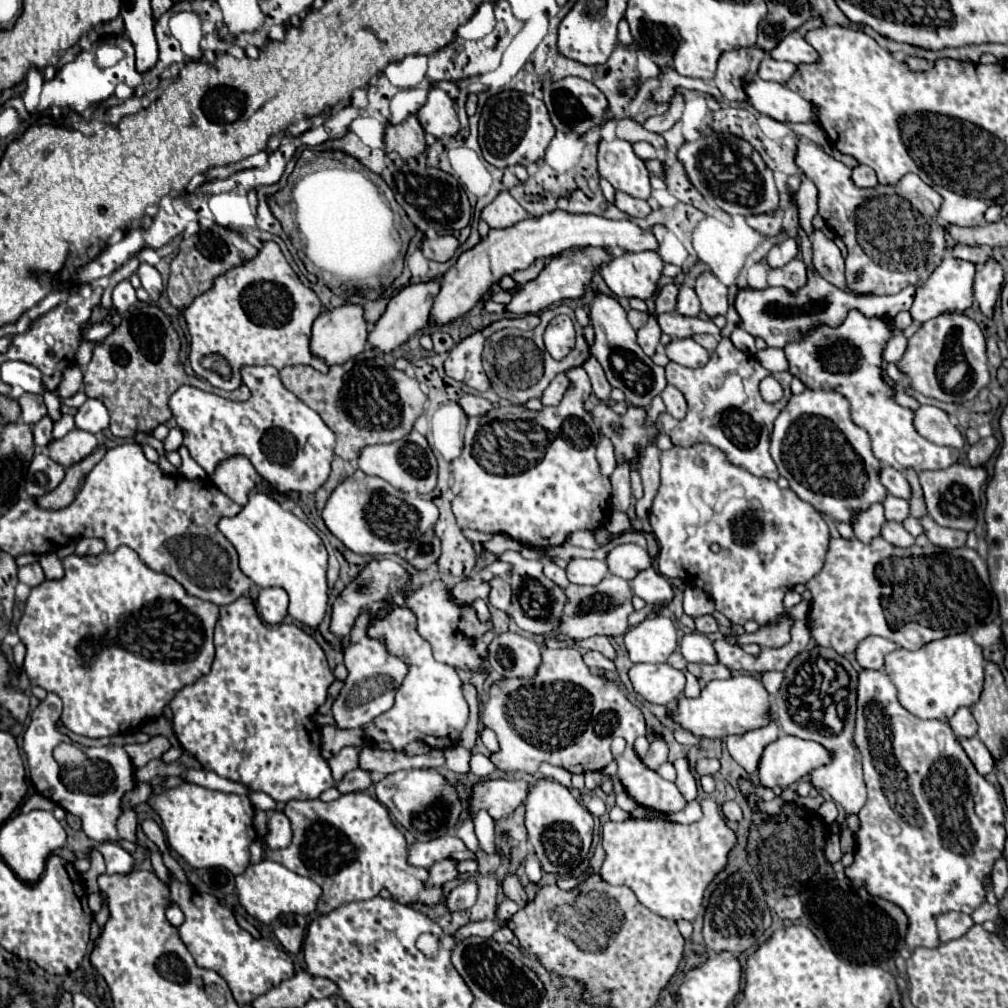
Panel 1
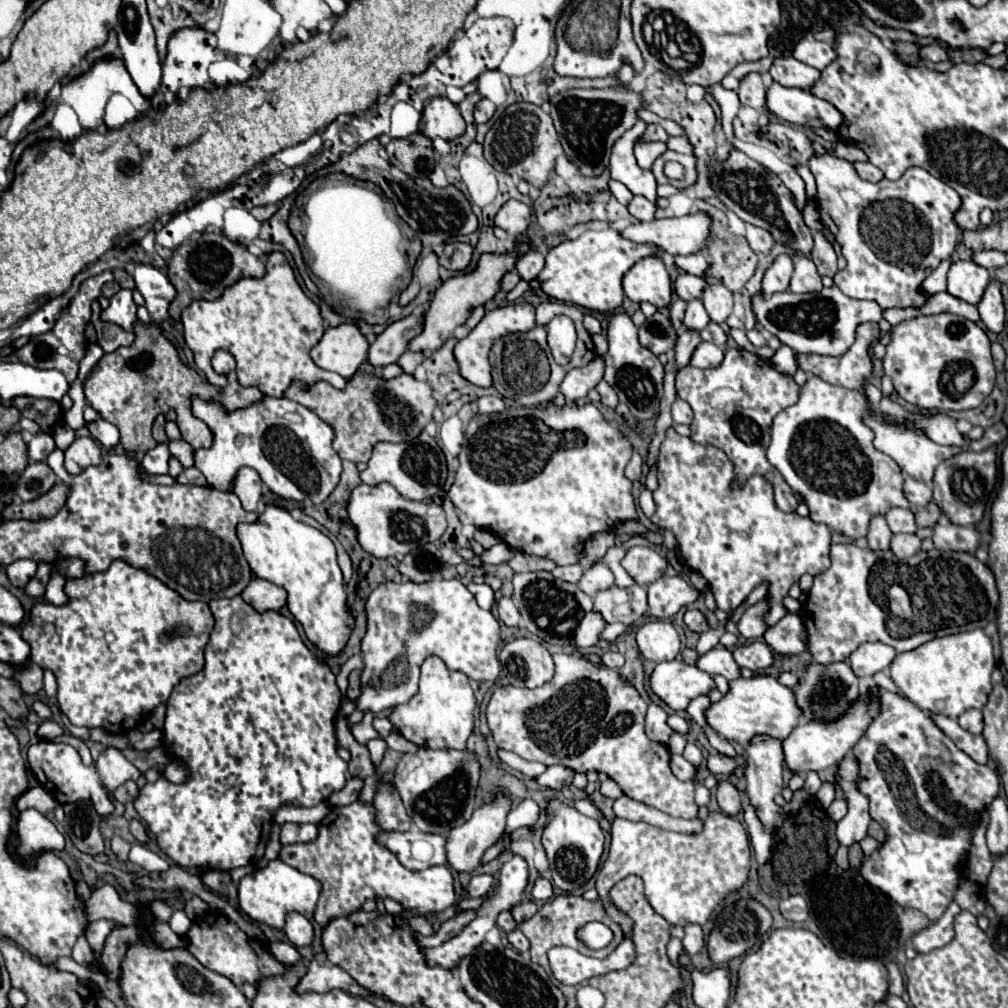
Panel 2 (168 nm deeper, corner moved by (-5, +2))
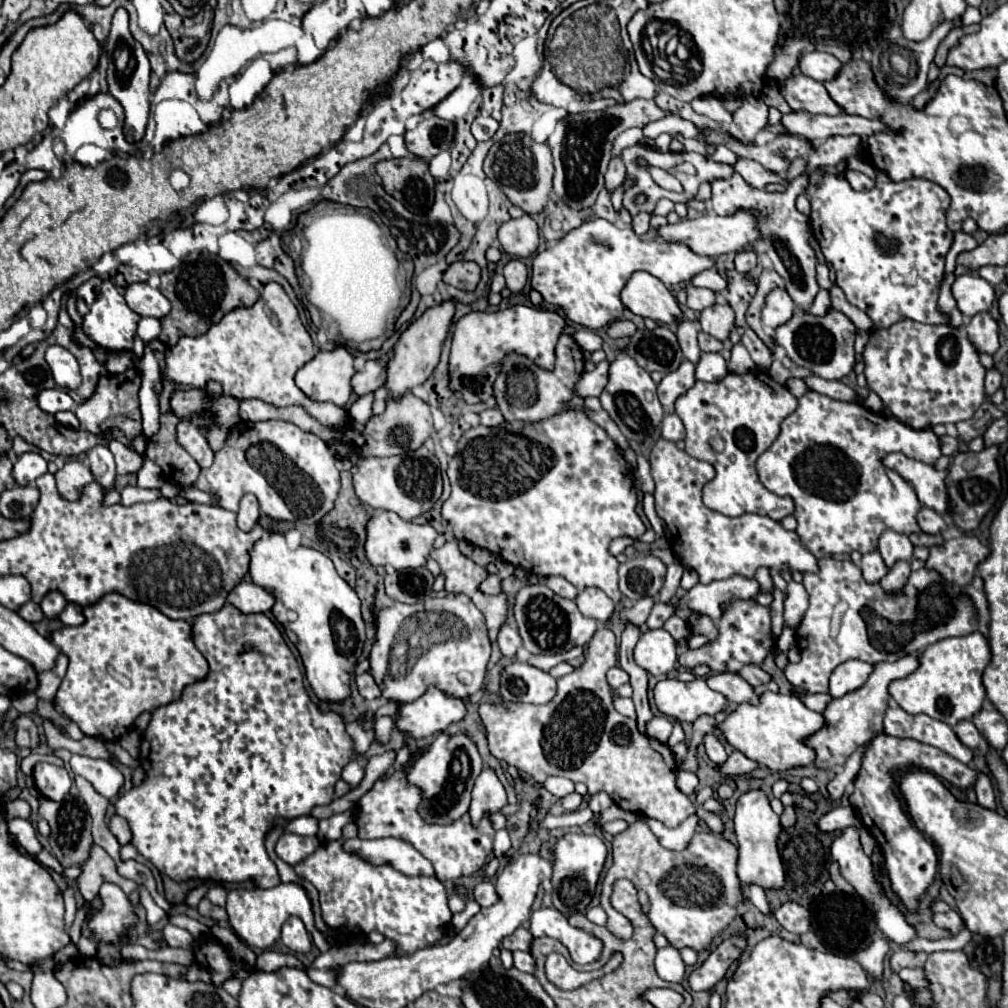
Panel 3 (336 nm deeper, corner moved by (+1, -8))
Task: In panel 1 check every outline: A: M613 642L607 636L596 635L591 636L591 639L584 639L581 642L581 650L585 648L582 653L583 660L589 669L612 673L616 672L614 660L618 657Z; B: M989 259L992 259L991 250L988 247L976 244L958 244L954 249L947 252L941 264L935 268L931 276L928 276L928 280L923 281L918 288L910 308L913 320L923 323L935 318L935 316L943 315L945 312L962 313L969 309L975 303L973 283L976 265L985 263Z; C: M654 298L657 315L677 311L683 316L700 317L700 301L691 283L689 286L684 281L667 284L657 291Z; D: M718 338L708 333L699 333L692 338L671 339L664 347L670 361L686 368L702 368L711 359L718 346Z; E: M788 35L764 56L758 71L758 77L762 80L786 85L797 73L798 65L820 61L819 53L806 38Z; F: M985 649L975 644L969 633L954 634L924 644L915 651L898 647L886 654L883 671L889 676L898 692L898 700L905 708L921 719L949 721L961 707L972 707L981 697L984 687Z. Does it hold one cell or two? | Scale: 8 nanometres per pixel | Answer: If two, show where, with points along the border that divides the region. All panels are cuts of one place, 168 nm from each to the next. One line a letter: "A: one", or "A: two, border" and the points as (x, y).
A: two, border (585, 651), (589, 649), (598, 650), (613, 661)
B: two, border (950, 251), (954, 257), (970, 261), (975, 265)
C: two, border (680, 282), (675, 304), (676, 310)
D: two, border (692, 336), (701, 345), (711, 353)
E: two, border (770, 53), (775, 59), (791, 61), (797, 65)
F: one

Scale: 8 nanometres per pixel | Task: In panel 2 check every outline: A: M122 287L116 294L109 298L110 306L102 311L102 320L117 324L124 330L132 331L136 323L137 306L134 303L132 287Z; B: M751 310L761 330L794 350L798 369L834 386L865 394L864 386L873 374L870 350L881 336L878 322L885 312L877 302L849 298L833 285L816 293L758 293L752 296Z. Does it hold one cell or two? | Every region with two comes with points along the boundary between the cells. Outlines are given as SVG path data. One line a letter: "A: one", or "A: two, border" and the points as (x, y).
A: one
B: two, border (877, 323), (875, 321), (863, 321), (855, 329), (854, 340), (839, 355), (795, 353)

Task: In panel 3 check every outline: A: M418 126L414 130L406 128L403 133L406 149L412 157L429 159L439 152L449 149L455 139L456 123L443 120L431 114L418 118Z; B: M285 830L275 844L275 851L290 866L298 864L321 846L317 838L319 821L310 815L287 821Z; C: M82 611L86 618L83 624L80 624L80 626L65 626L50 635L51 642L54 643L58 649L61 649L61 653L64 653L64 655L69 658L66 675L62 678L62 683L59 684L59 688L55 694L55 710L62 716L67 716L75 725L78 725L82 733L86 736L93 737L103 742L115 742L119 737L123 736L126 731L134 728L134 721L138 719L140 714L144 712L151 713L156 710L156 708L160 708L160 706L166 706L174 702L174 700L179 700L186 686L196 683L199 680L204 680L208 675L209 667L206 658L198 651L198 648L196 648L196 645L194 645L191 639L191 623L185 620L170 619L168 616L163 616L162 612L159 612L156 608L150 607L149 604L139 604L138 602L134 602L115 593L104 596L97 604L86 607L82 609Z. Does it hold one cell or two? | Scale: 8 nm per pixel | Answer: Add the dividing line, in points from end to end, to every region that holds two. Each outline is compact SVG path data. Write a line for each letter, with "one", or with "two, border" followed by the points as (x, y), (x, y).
A: one
B: two, border (286, 831), (300, 835), (316, 836)
C: one

